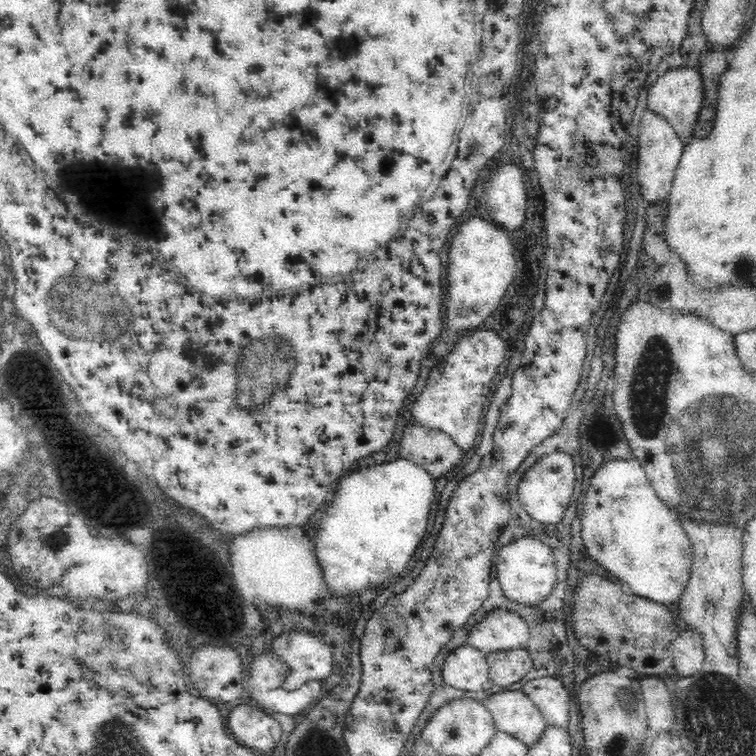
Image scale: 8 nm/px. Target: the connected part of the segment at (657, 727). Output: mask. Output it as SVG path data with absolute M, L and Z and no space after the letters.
M646 676L640 677L640 684L651 734L674 731L673 698L668 692L664 680L657 676Z

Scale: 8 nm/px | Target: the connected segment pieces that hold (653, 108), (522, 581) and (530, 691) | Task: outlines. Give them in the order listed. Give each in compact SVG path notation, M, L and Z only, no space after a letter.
M680 67L667 70L648 88L646 92L647 109L670 124L678 135L678 138L684 140L684 138L688 138L688 136L693 136L697 116L703 105L703 94L703 82L697 68Z
M521 536L505 544L500 548L494 561L497 577L502 587L504 596L511 601L536 604L539 600L547 597L557 579L556 560L550 546L540 542L532 536Z
M539 676L527 680L522 686L522 692L541 710L546 725L559 726L570 730L568 726L568 702L570 694L564 688L561 680L555 676Z

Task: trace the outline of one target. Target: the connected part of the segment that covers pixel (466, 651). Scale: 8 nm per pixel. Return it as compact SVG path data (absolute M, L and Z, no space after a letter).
M470 643L451 649L441 666L443 679L450 686L465 691L485 691L492 687L487 654Z

